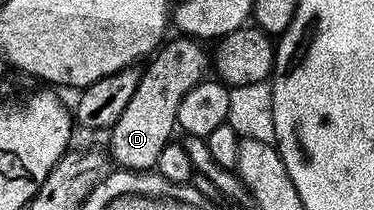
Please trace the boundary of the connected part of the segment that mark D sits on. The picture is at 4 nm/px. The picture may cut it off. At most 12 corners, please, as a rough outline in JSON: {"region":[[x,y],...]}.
{"region":[[169,38],[110,128],[117,168],[150,171],[210,51]]}

